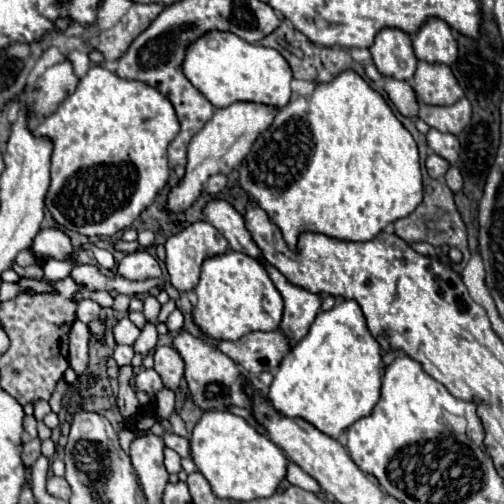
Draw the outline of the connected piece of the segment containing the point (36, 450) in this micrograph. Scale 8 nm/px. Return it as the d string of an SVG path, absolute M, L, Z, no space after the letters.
M35 439L24 442L22 450L22 461L25 466L32 466L41 454L41 441Z

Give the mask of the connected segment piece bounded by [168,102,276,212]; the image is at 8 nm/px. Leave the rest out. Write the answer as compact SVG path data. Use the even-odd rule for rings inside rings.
M234 102L214 112L212 120L190 140L188 144L188 166L182 184L178 184L168 196L168 210L186 210L202 192L204 182L212 174L230 174L250 152L256 138L272 124L276 108L256 102Z

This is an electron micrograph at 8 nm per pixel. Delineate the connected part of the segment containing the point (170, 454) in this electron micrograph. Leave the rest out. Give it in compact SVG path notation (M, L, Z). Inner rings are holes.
M170 448L164 450L164 466L166 466L166 470L168 470L170 474L178 474L178 472L182 470L182 466L180 466L180 456L178 456L174 450L170 450Z

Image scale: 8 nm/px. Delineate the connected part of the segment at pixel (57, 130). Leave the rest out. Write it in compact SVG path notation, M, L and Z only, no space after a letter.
M92 66L84 78L80 78L78 86L76 86L76 92L70 94L58 108L56 112L52 112L50 116L46 116L38 126L34 126L32 130L36 136L48 136L52 142L54 142L54 152L52 152L52 182L50 182L50 190L48 190L48 196L46 196L46 208L52 212L56 224L62 228L62 230L74 230L78 234L84 234L84 236L114 236L116 232L120 230L126 230L136 218L138 214L148 208L154 198L158 196L158 192L168 184L168 178L170 178L170 166L168 166L168 144L174 140L174 136L180 132L180 122L178 122L178 116L176 116L176 110L172 106L172 102L160 94L156 88L144 84L144 82L138 82L138 80L124 80L120 76L116 76L114 72L106 70L104 66Z

